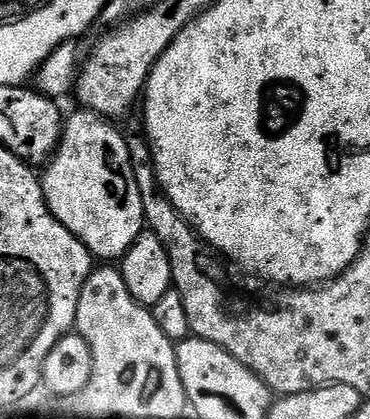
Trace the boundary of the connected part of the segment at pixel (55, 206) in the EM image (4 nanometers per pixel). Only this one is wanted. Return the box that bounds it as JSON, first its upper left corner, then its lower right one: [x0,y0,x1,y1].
[40,109,146,261]

